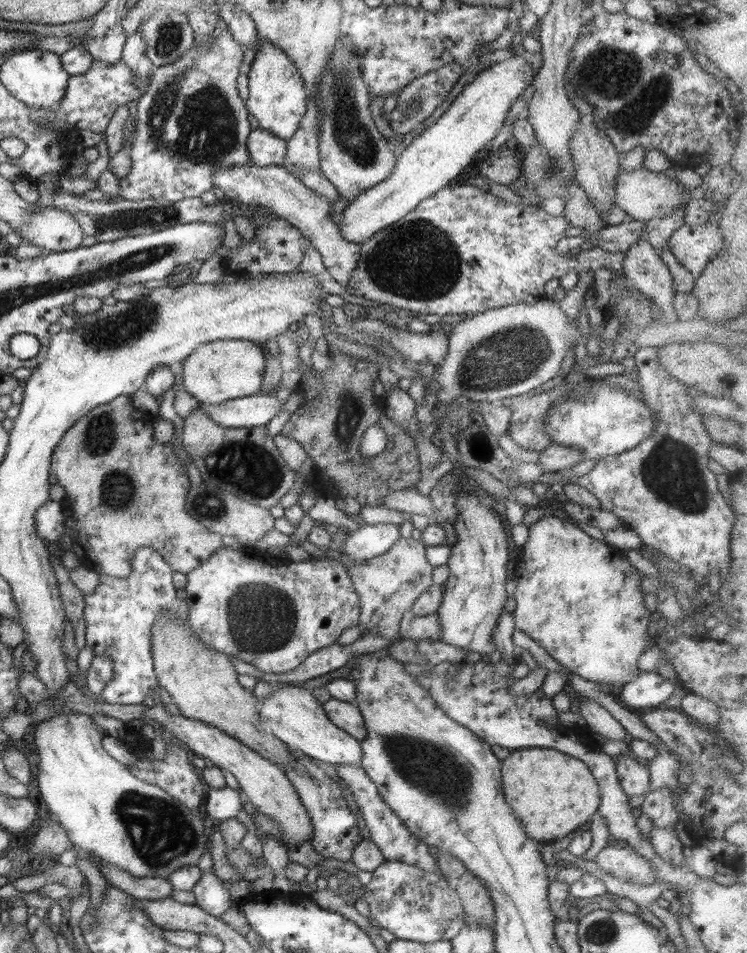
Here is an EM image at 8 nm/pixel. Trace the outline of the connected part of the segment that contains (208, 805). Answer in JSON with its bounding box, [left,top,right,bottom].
[202,786,242,821]

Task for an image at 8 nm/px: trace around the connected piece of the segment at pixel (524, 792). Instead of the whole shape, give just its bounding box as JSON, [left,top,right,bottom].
[502,748,601,843]

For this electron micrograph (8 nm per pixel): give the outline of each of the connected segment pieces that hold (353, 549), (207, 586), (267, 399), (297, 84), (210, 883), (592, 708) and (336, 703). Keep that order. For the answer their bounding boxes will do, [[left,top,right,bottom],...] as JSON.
[[339,522,402,561],[186,547,360,674],[201,394,286,427],[245,40,307,140],[193,871,232,917],[577,699,630,741],[322,698,366,741]]

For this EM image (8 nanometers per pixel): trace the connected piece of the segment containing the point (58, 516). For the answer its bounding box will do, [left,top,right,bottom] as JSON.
[35,501,65,546]

